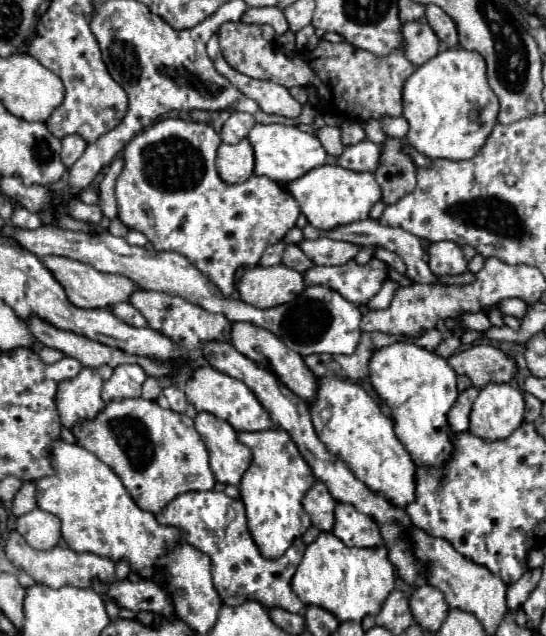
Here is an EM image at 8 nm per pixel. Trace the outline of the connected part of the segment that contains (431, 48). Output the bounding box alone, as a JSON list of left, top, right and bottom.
[402,21,440,67]

